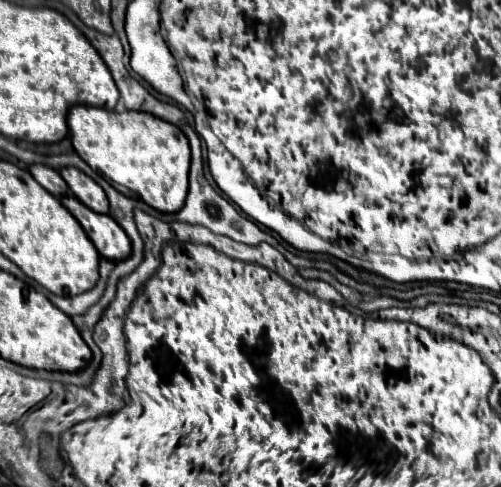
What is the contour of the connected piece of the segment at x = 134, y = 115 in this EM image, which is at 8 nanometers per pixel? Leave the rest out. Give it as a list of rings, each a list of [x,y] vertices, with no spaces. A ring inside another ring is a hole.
[[[72,106],[68,112],[68,128],[72,146],[78,152],[78,156],[88,162],[88,166],[98,170],[98,174],[118,192],[124,196],[132,196],[138,200],[144,200],[148,206],[156,208],[158,212],[178,212],[184,206],[186,194],[188,194],[188,170],[190,170],[190,146],[184,132],[152,114],[124,110],[100,110],[92,106]]]

